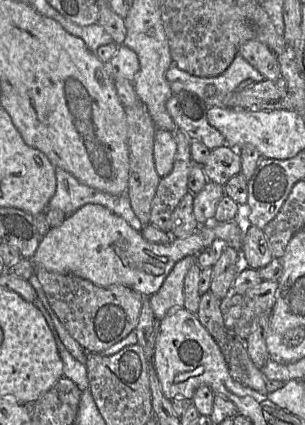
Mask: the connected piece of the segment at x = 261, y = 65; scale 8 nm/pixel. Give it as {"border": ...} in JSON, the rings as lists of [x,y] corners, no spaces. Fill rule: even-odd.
{"border":[[[248,40],[240,45],[238,54],[243,56],[265,79],[275,81],[281,76],[277,56],[263,43]]]}

